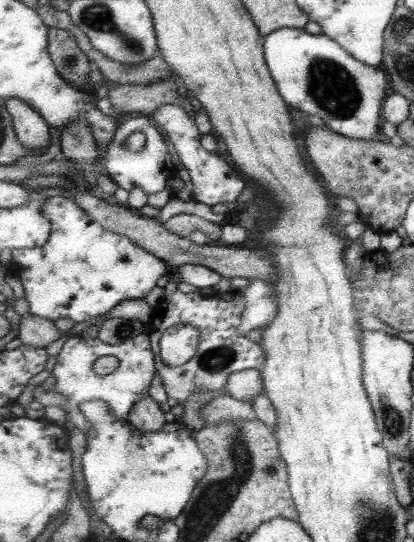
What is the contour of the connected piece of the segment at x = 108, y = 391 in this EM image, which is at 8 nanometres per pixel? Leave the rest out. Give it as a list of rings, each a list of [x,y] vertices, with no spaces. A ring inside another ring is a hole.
[[[99,326],[85,328],[82,332],[71,335],[57,355],[58,360],[51,374],[56,378],[54,389],[69,398],[64,409],[66,417],[86,437],[94,431],[96,425],[83,414],[81,403],[101,399],[109,404],[109,411],[113,413],[115,419],[128,423],[128,414],[133,410],[133,405],[149,396],[147,394],[149,385],[156,374],[155,352],[148,332],[143,331],[135,339],[125,340],[119,345],[101,341],[97,333],[99,333]],[[106,355],[118,357],[120,366],[113,373],[101,377],[95,371],[94,365],[100,357]]]

